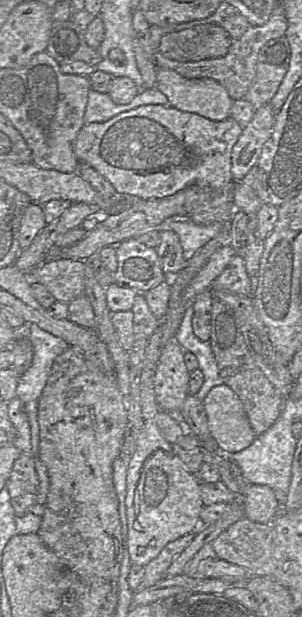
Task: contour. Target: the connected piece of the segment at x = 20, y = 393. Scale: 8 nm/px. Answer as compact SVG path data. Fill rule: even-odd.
M29 323L28 339L33 346L33 359L29 369L19 378L16 397L25 405L31 429L31 449L34 458L38 457L39 423L38 403L49 378L53 362L69 347L63 339L41 329L35 323Z

